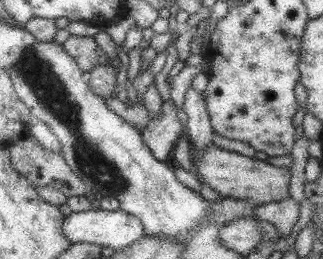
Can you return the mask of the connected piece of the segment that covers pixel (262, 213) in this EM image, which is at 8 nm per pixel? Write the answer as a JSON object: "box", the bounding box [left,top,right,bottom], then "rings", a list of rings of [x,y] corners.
{"box":[251,198,299,237],"rings":[[[290,198],[285,200],[256,205],[251,216],[257,222],[264,221],[272,224],[279,237],[289,236],[299,215],[299,204]]]}

